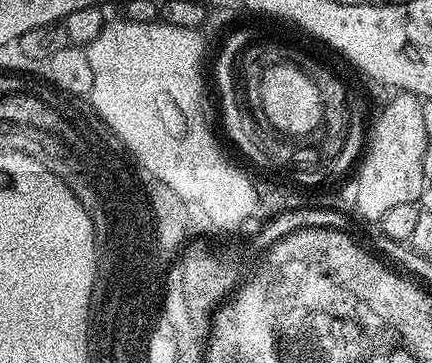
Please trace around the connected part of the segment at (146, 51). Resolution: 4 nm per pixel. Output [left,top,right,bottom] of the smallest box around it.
[85,19,254,225]

